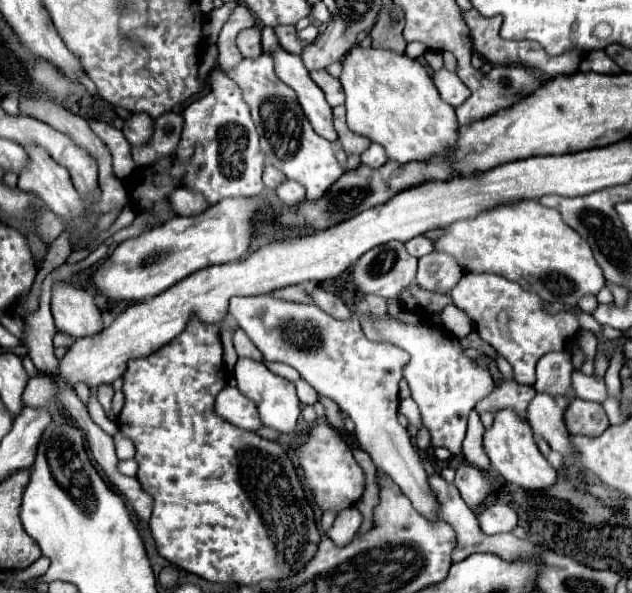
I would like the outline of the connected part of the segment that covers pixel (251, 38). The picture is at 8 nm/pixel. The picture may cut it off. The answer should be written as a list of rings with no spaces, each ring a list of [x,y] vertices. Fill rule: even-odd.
[[[247,28],[237,36],[237,48],[241,58],[259,58],[263,54],[261,50],[261,32],[259,28]]]

